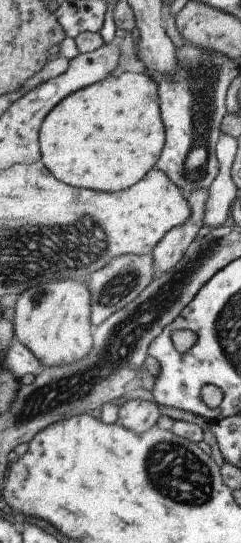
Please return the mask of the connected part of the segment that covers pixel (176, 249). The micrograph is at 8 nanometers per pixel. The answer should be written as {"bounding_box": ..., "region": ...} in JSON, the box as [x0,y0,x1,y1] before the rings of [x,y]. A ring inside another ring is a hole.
{"bounding_box":[152,187,208,277],"region":[[[201,187],[201,189],[193,189],[188,191],[191,193],[187,197],[187,205],[189,206],[189,217],[185,223],[177,225],[162,236],[162,239],[155,245],[152,250],[153,265],[155,265],[154,277],[163,275],[165,271],[173,269],[173,265],[181,259],[183,251],[187,249],[187,245],[197,235],[199,227],[203,225],[203,205],[207,201],[208,187]]]}

